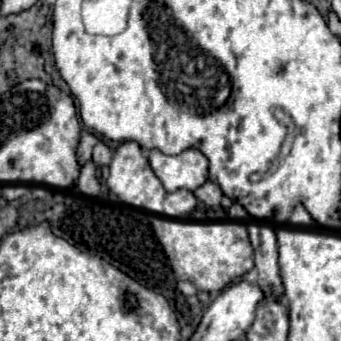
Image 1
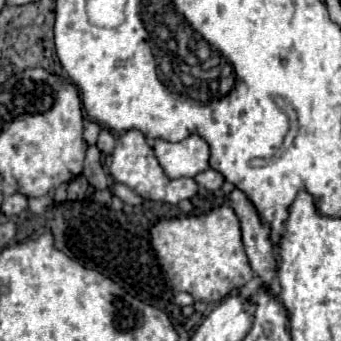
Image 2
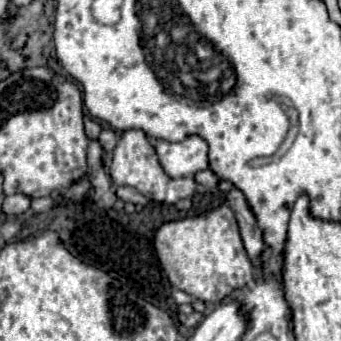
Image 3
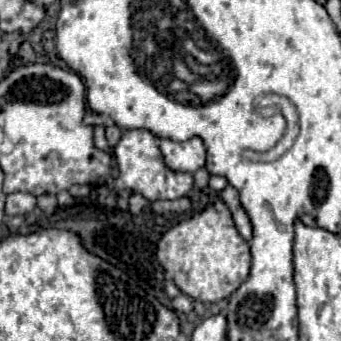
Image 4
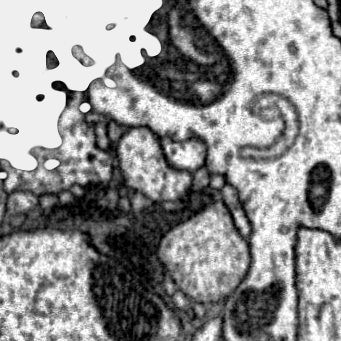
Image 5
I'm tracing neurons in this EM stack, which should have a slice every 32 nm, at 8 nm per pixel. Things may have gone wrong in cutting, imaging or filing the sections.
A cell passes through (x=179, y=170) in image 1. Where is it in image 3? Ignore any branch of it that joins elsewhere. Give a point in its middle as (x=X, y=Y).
(x=180, y=160)

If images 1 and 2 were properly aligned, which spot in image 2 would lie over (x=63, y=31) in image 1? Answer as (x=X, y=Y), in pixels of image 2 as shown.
(x=65, y=23)

